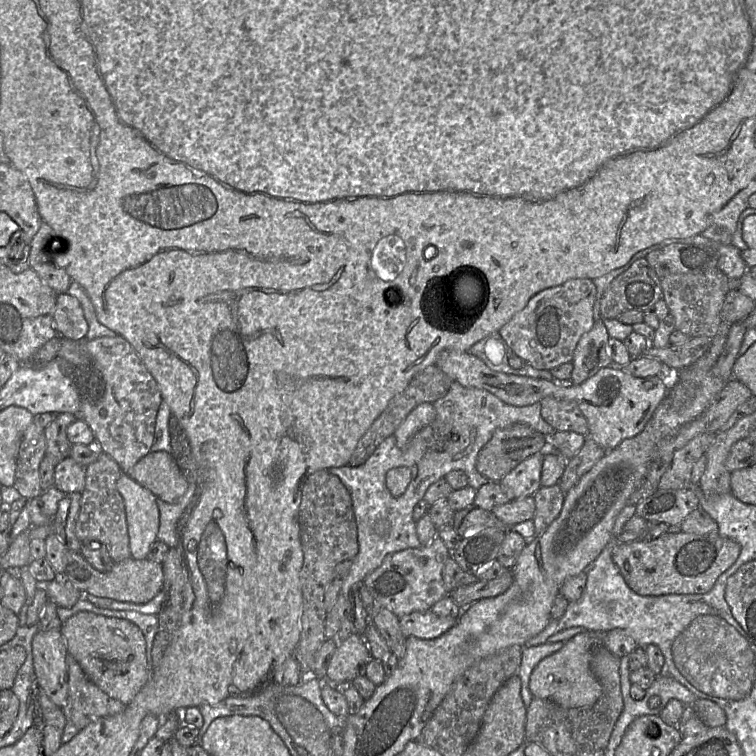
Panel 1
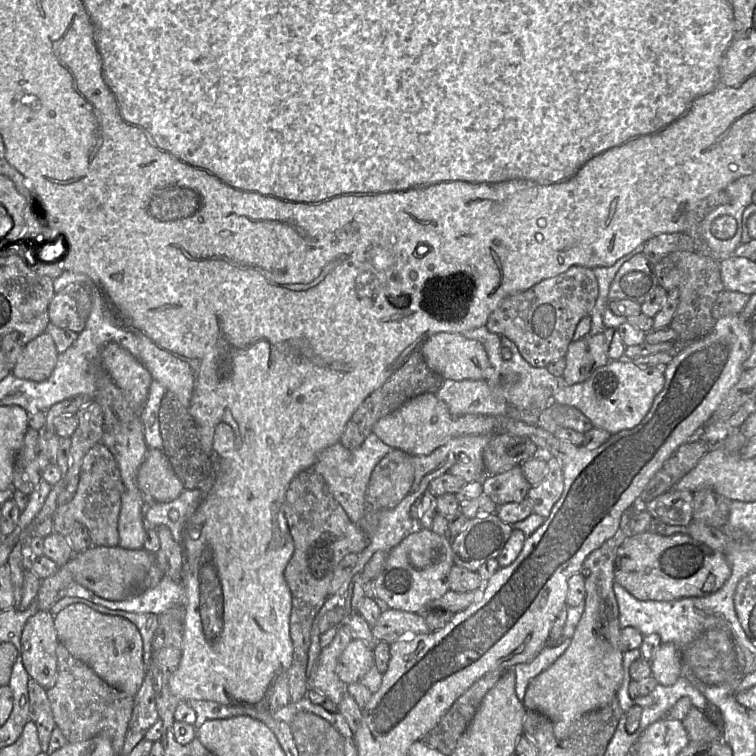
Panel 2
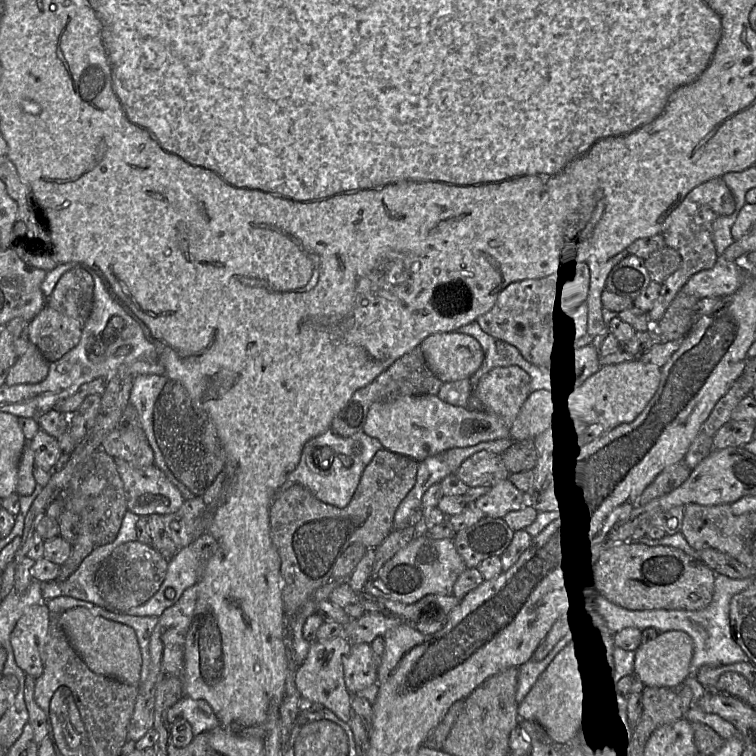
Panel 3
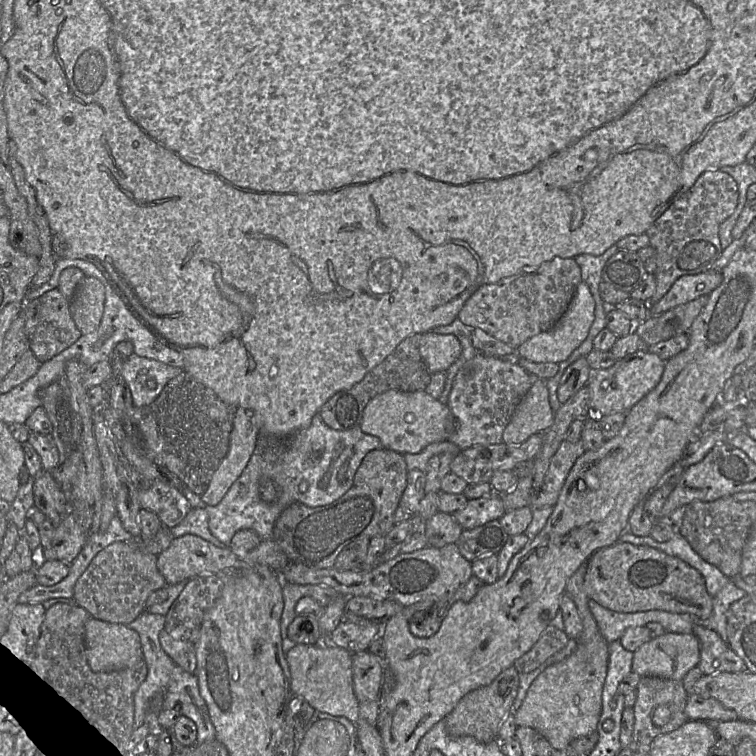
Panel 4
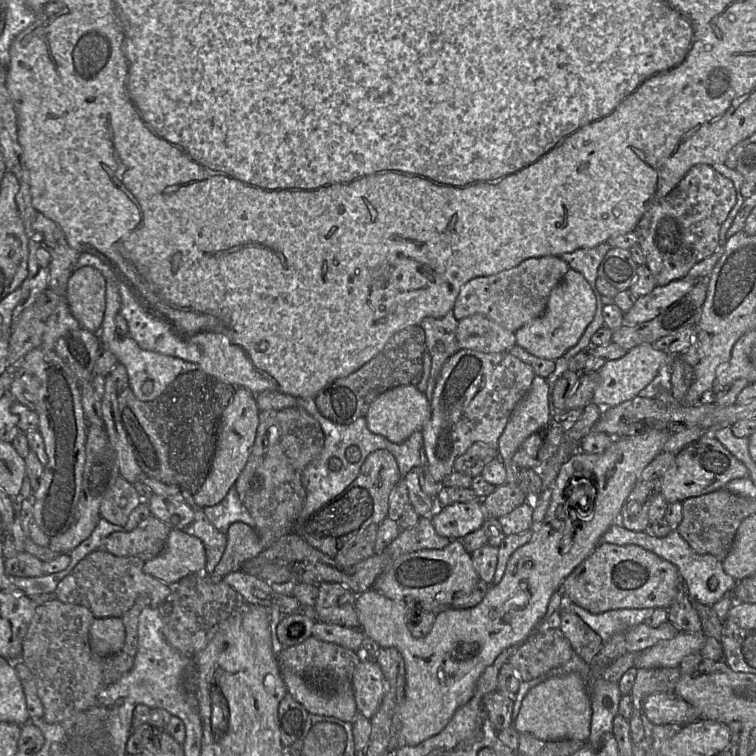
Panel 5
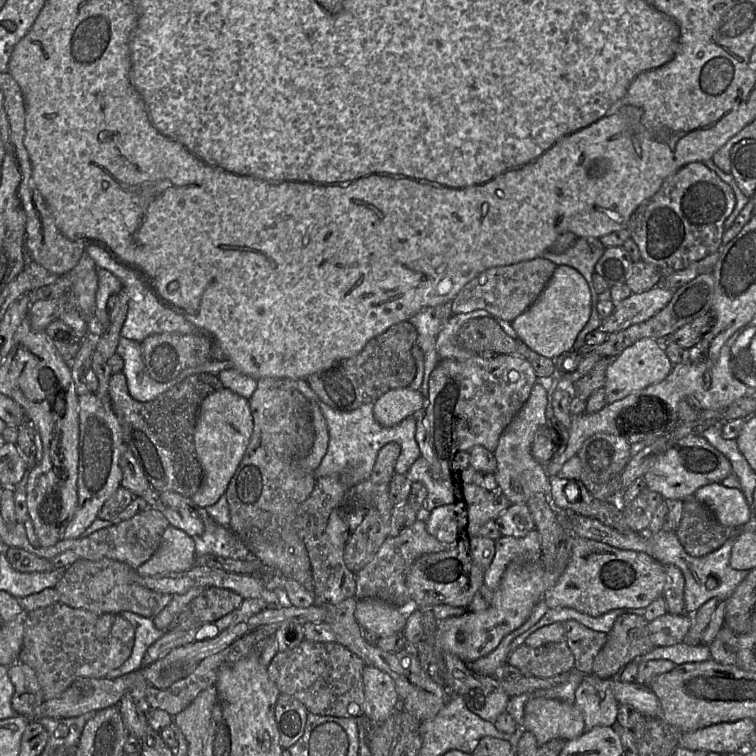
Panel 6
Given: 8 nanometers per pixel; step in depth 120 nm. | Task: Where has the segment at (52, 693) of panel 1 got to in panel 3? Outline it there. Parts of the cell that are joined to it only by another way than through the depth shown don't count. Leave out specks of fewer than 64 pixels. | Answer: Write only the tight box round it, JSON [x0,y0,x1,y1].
[10,602,51,678]

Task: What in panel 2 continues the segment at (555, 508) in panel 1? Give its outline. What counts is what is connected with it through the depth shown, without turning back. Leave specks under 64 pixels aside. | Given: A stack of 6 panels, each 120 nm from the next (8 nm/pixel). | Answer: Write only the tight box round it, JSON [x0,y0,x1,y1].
[527,457,564,519]

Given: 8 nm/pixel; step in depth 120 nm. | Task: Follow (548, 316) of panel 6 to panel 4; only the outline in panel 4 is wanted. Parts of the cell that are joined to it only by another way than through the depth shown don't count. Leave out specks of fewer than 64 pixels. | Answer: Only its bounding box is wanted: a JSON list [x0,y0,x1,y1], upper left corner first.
[516,281,595,363]

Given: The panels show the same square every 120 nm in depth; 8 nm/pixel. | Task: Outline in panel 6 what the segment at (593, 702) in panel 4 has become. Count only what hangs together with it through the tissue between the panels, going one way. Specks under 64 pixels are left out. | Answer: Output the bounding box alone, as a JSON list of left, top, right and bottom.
[522,697,585,743]

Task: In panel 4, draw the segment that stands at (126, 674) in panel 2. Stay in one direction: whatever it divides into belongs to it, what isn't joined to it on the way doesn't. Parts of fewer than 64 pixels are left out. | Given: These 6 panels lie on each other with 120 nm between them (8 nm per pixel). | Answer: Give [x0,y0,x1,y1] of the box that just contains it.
[84,617,142,672]

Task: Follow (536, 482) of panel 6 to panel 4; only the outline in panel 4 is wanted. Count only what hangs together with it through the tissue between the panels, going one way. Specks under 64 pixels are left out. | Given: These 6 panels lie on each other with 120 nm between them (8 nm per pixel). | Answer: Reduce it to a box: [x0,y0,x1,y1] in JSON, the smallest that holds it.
[502,378,554,444]

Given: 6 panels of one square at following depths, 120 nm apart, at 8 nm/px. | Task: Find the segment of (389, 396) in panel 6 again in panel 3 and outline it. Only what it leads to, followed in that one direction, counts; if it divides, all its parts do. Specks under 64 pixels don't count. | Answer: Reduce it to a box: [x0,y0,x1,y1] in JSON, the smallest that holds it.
[362,394,510,462]

